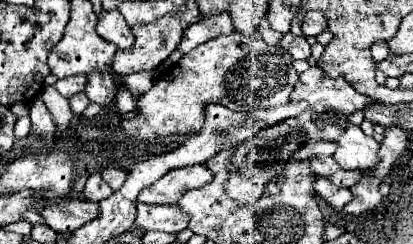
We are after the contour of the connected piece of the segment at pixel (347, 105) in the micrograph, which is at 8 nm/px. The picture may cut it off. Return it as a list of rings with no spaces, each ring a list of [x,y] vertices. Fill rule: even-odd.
[[[318,65],[298,75],[290,101],[292,103],[308,101],[308,105],[316,113],[324,113],[332,109],[334,113],[340,113],[340,117],[346,117],[352,111],[364,109],[366,105],[372,103],[370,97],[356,93],[342,75],[332,79],[324,75]]]

